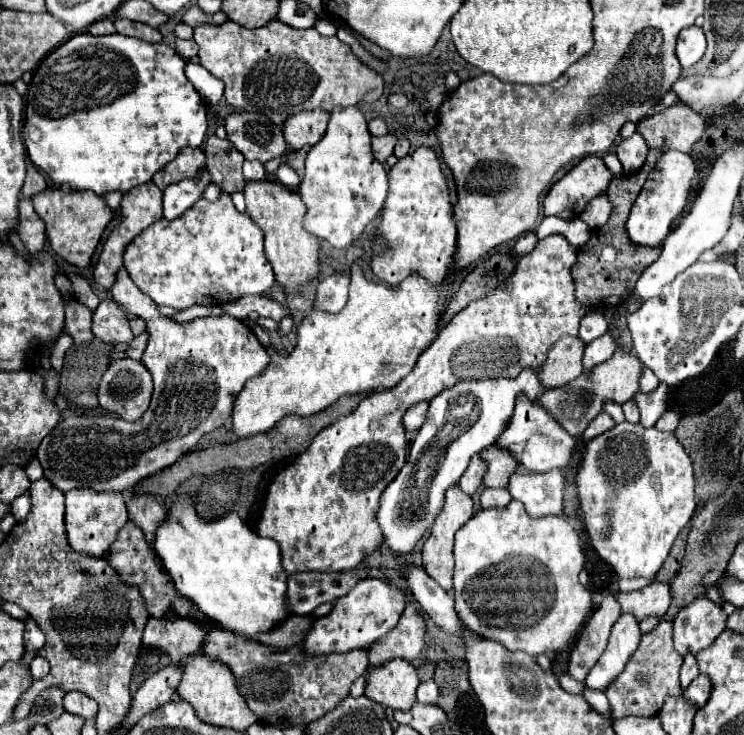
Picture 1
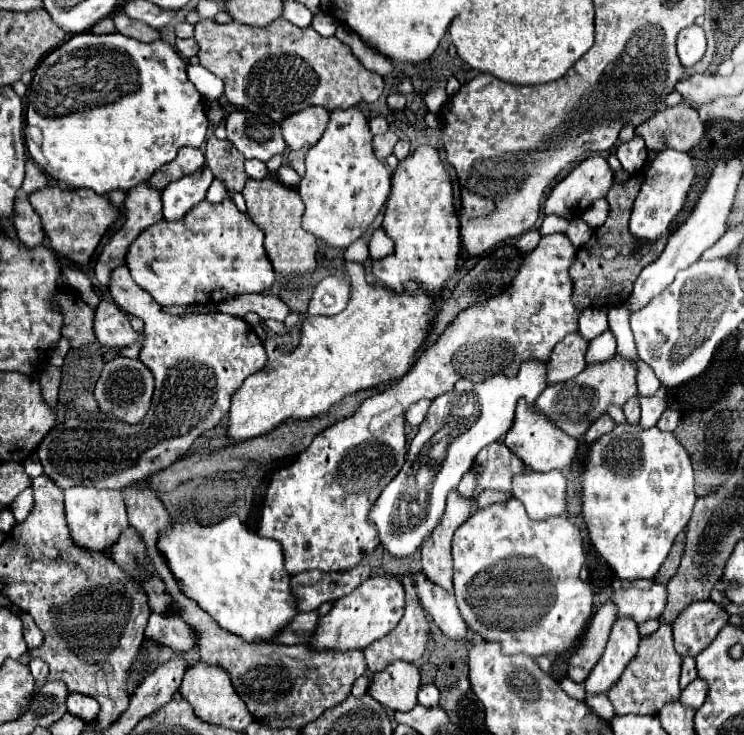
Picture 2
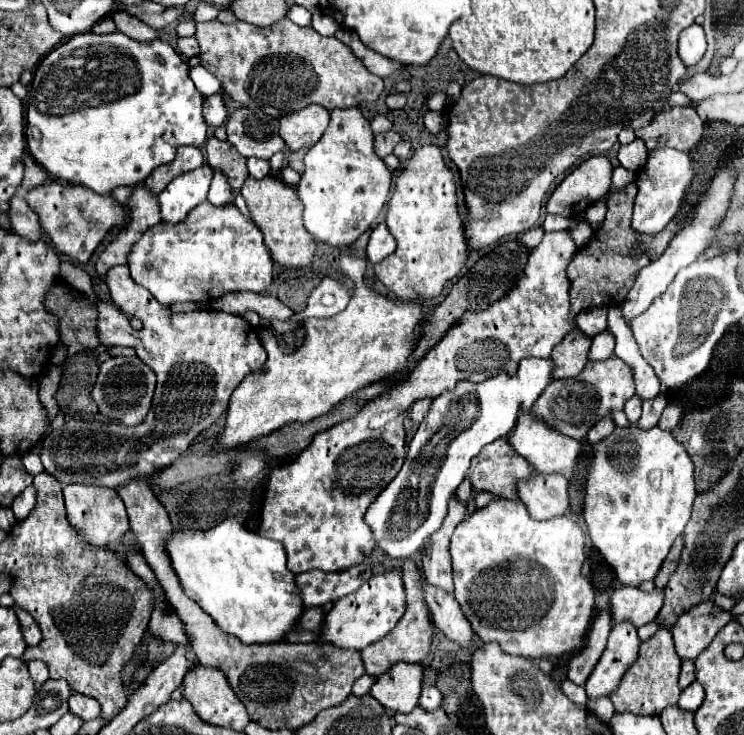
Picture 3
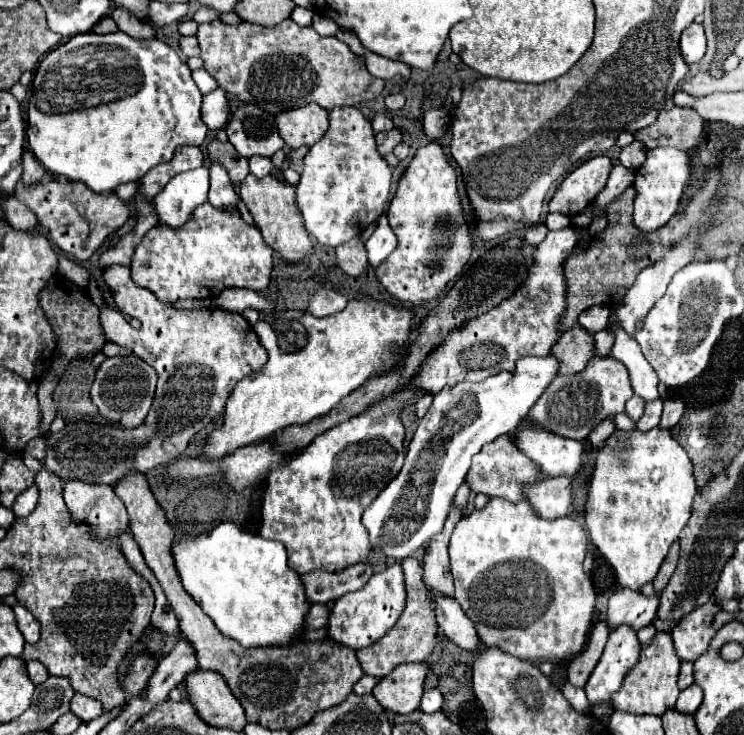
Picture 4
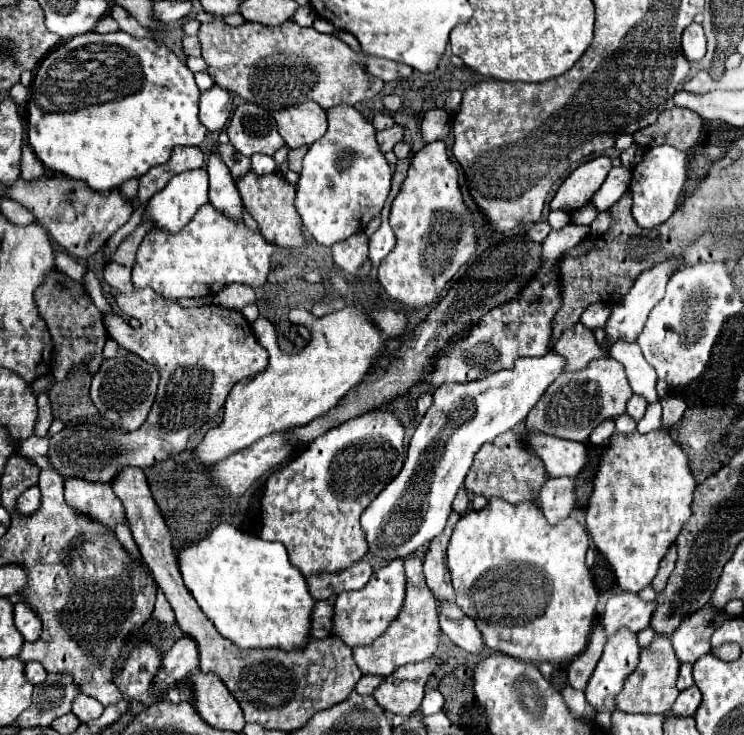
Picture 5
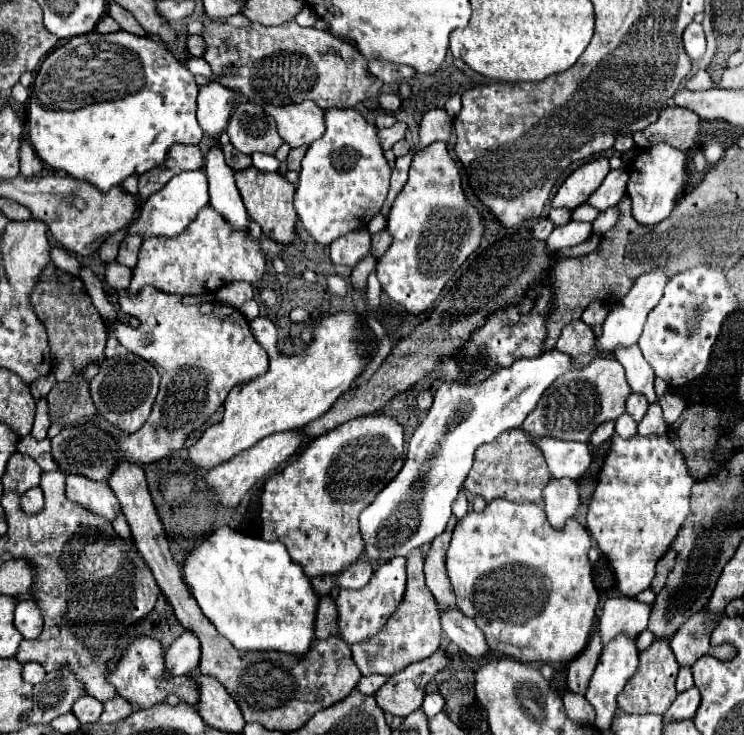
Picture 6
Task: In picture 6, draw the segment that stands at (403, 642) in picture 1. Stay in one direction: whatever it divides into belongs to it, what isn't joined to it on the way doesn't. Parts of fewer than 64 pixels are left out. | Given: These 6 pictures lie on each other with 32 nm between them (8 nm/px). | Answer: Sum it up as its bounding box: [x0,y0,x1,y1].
[350,548,442,676]

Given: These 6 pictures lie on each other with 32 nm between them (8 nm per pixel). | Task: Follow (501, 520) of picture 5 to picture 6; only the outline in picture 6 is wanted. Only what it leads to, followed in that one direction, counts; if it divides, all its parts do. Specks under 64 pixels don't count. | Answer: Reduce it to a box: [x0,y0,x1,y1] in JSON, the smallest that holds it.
[446,498,600,664]

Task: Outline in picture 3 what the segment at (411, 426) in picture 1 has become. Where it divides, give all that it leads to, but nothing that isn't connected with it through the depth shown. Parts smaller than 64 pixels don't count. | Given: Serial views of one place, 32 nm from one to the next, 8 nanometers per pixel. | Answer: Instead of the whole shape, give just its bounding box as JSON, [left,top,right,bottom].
[410,398,430,422]

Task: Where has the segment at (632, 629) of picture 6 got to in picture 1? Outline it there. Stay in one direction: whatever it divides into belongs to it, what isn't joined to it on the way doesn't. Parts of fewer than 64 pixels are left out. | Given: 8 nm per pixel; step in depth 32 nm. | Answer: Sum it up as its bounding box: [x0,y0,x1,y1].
[616,582,670,622]

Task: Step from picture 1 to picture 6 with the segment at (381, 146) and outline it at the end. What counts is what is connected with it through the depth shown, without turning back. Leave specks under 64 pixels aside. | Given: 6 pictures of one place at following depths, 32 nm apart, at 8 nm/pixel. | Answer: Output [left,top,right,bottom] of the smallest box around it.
[378,122,408,150]

